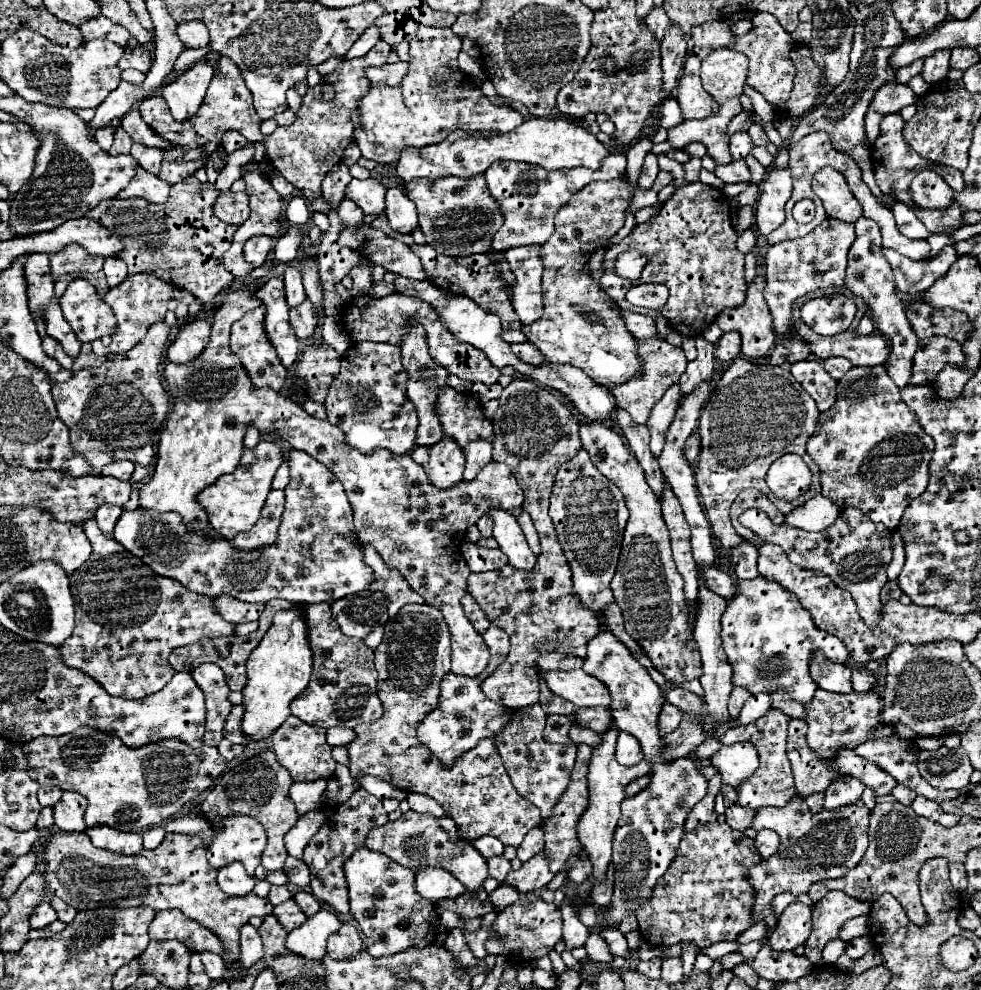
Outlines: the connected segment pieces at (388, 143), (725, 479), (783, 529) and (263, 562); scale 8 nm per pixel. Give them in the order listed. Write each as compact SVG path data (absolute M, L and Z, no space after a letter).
M421 26L416 36L409 42L409 71L403 81L395 87L383 83L371 83L367 95L357 101L359 107L359 123L355 125L355 143L359 145L365 159L373 159L377 163L397 163L399 155L405 147L427 147L437 141L443 141L455 129L463 131L513 131L523 123L519 111L507 105L493 105L477 87L473 77L463 73L457 64L461 53L461 37L453 35L449 27Z
M737 357L723 373L701 409L701 453L695 465L701 507L707 509L711 531L723 549L731 549L737 545L737 539L743 539L729 527L731 501L747 487L757 487L775 501L765 483L767 469L785 453L797 453L807 459L805 443L815 433L817 421L819 409L815 401L789 371Z
M847 507L841 511L837 521L819 533L801 531L795 527L789 527L787 523L775 525L763 511L759 509L747 509L741 513L739 523L747 529L755 531L757 537L763 541L771 541L785 549L791 563L801 565L805 569L823 571L837 583L837 587L847 589L853 597L853 601L859 607L861 619L875 627L881 621L881 601L879 593L883 585L887 583L887 565L891 563L891 543L889 543L889 531L883 523L873 523L865 513L857 511L855 507Z
M297 449L289 451L287 463L289 463L291 481L285 487L283 521L279 525L275 543L267 547L241 551L231 541L191 533L183 525L181 515L173 511L161 513L161 511L145 511L141 507L135 511L123 511L121 519L115 525L115 539L127 551L139 557L145 565L149 565L157 575L177 579L189 591L207 595L211 599L229 595L249 603L259 603L259 601L267 603L271 599L287 599L301 605L313 605L313 603L333 603L351 593L365 591L371 583L371 571L369 567L365 567L361 559L361 545L357 543L351 505L347 501L341 481L337 481L337 477L323 463L319 463L305 451L297 451Z

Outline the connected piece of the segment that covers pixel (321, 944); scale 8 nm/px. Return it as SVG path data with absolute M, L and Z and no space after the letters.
M321 909L317 915L309 917L301 927L297 927L297 931L287 935L285 947L299 957L305 959L323 959L323 955L327 953L325 943L327 937L335 931L339 931L341 921L327 909Z

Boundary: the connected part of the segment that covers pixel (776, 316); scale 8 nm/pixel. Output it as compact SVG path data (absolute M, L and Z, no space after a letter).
M825 219L809 235L793 241L783 241L771 245L765 261L765 301L769 303L773 315L773 329L777 335L789 333L791 327L791 305L797 297L807 295L809 291L841 287L847 267L847 253L855 241L853 223L843 223L837 219Z

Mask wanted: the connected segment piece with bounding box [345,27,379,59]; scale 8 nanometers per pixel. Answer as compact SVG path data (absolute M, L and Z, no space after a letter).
M369 27L355 43L353 43L353 47L349 49L349 53L345 55L347 59L353 59L353 57L363 57L363 55L367 55L371 49L373 49L373 45L379 41L379 27Z

